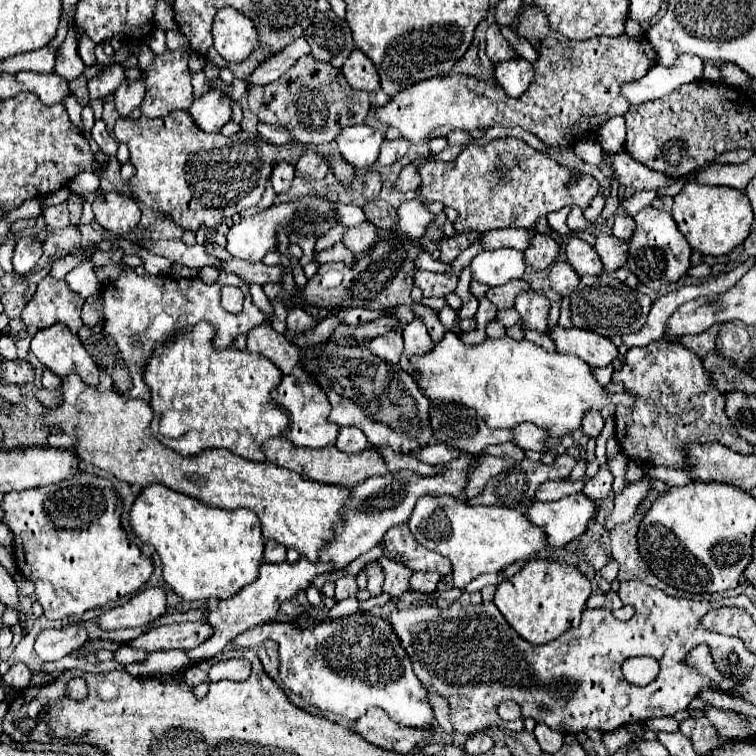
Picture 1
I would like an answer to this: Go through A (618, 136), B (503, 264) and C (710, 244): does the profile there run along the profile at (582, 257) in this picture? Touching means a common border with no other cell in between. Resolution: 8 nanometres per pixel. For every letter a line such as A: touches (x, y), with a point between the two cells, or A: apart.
A: apart
B: apart
C: apart

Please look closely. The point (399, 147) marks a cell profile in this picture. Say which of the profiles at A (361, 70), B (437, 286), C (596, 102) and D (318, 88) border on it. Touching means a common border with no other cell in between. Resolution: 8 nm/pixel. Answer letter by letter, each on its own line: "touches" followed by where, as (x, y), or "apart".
A: apart
B: apart
C: touches (406, 139)
D: apart

